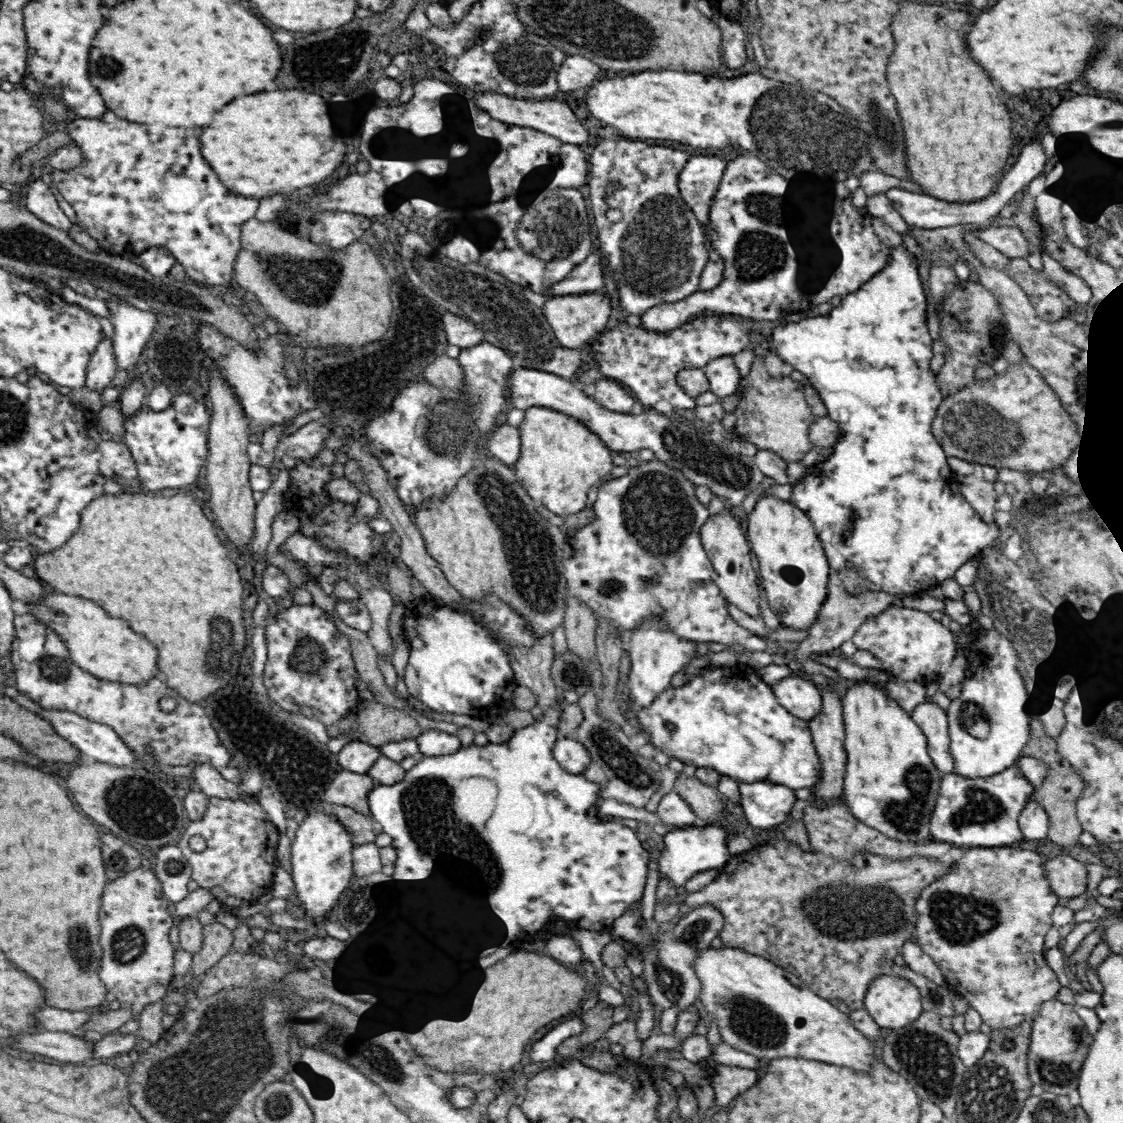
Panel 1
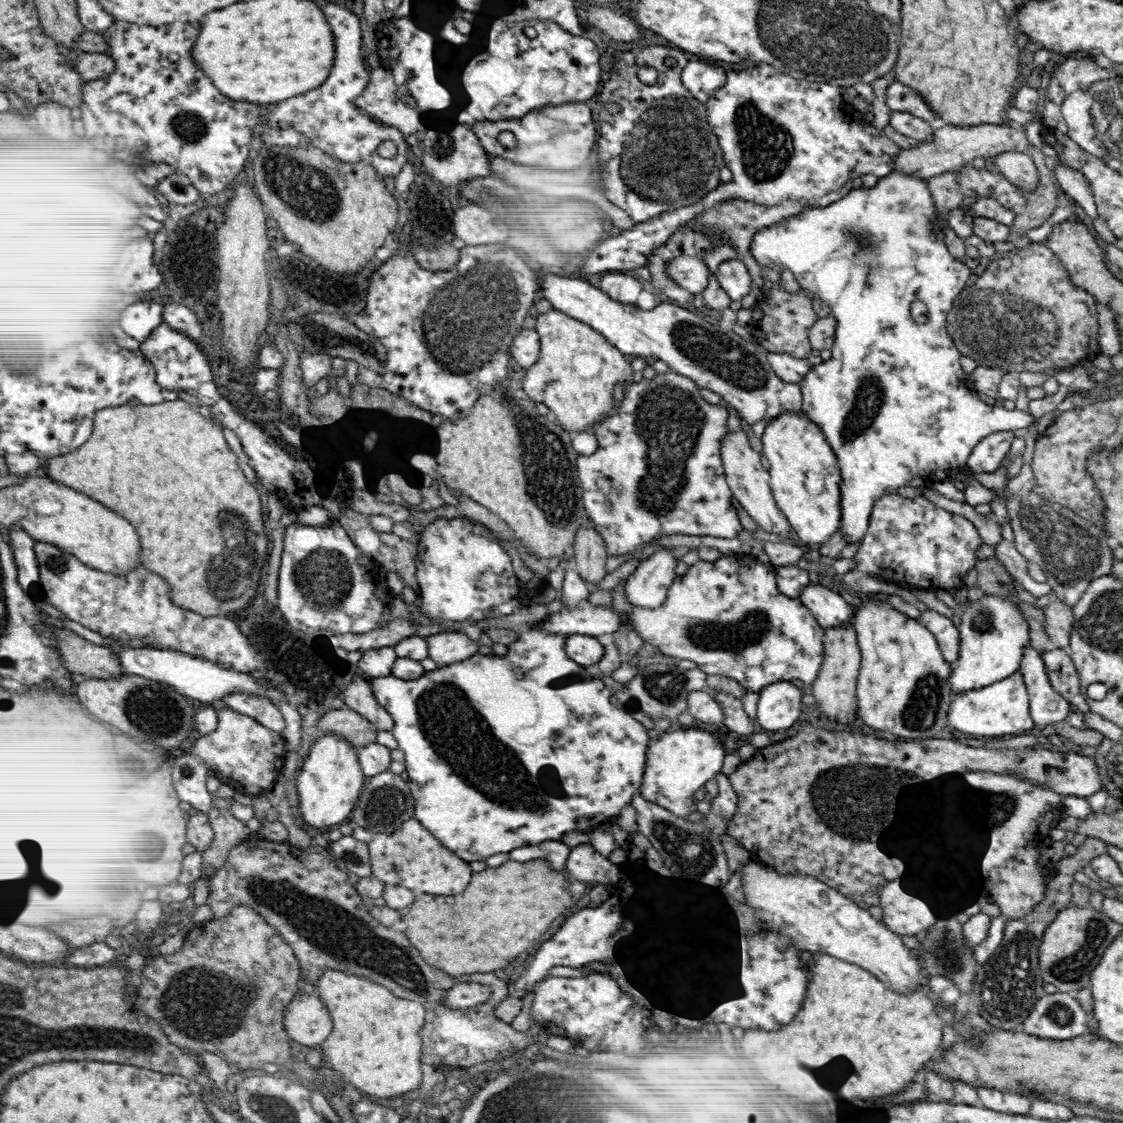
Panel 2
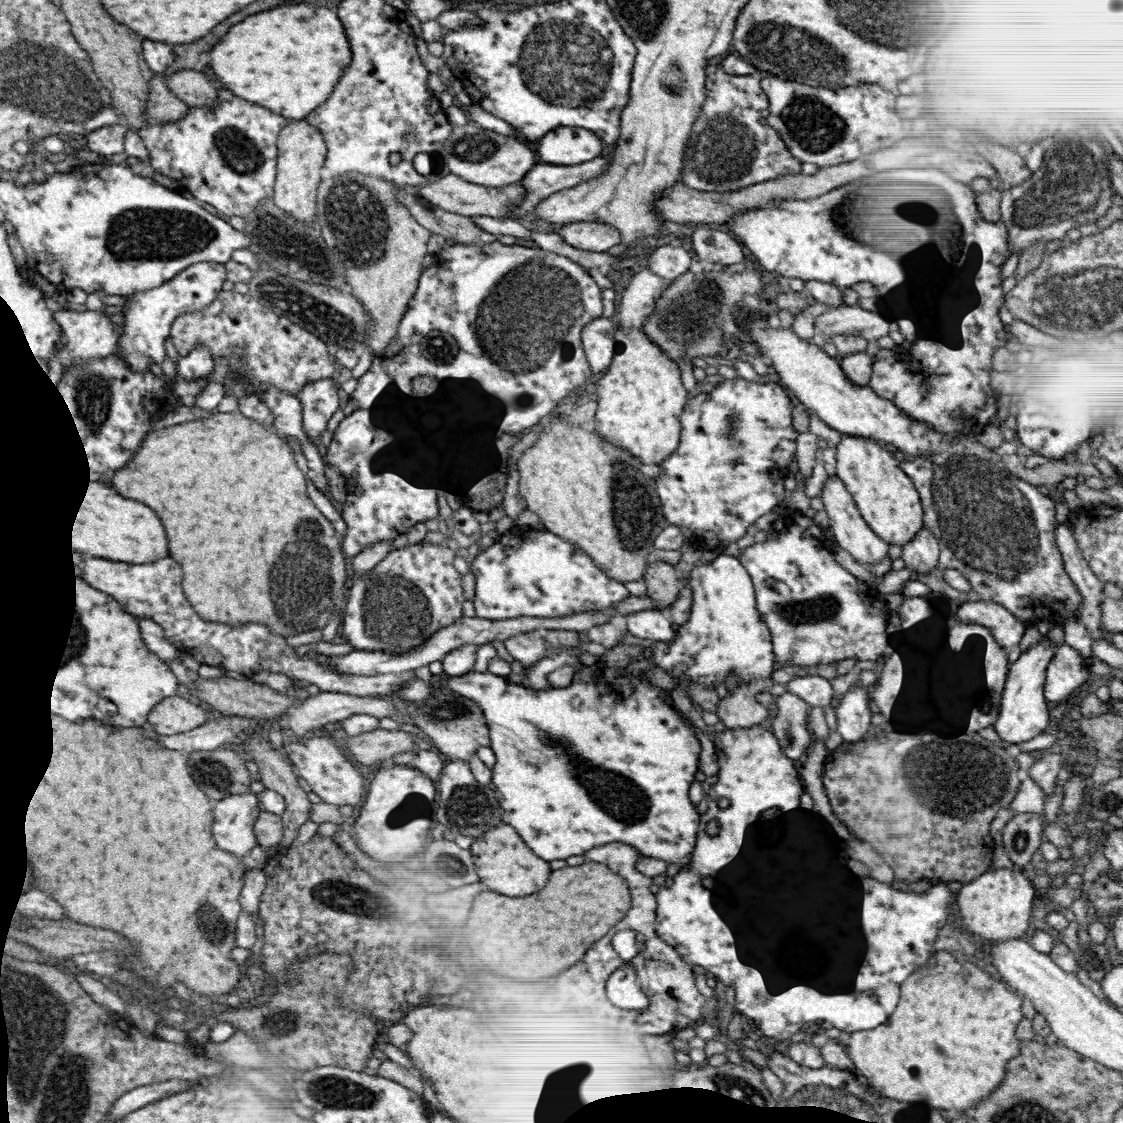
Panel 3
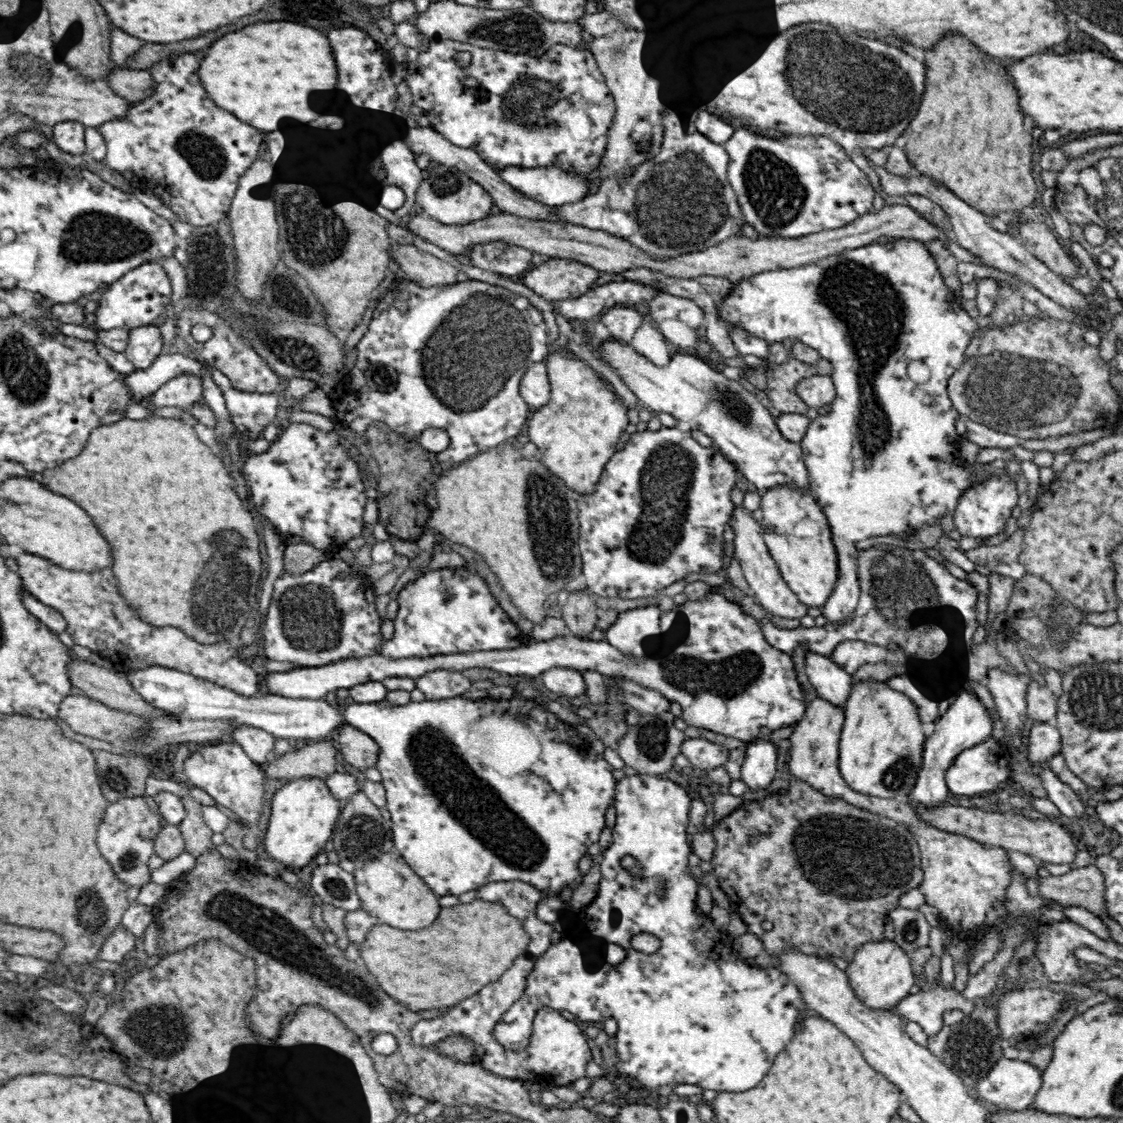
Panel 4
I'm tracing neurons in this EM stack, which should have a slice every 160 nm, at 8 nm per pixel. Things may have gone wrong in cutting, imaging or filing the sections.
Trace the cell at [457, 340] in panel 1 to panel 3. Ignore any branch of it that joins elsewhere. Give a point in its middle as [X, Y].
[678, 19]

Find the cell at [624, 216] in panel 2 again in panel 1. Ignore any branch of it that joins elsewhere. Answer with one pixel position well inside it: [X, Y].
[587, 278]

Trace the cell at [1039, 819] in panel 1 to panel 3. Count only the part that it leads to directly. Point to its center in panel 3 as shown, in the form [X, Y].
[1091, 590]

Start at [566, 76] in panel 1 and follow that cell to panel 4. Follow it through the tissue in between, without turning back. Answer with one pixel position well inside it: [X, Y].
[556, 0]

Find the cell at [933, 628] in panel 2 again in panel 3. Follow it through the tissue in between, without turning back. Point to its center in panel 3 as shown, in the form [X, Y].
[1006, 630]

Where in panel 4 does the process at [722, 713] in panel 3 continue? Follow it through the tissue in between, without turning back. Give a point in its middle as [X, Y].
[650, 746]

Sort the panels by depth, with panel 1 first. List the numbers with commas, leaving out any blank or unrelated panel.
1, 2, 4, 3

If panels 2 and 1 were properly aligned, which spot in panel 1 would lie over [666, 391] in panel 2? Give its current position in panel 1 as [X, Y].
[653, 493]

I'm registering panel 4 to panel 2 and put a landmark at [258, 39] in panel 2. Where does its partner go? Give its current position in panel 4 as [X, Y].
[279, 62]

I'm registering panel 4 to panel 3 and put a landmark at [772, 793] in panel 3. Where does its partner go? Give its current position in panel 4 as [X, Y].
[666, 853]

